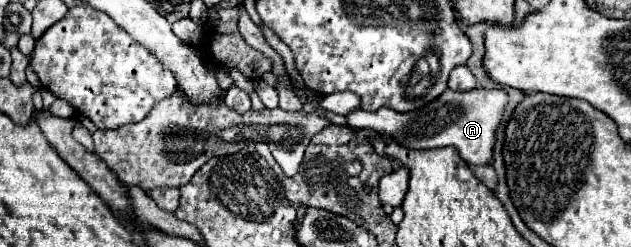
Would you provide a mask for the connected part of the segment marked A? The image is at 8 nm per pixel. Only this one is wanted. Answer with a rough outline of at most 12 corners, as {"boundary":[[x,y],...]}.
{"boundary":[[446,90],[400,114],[358,110],[406,148],[454,146],[490,164],[508,102],[504,90]]}

